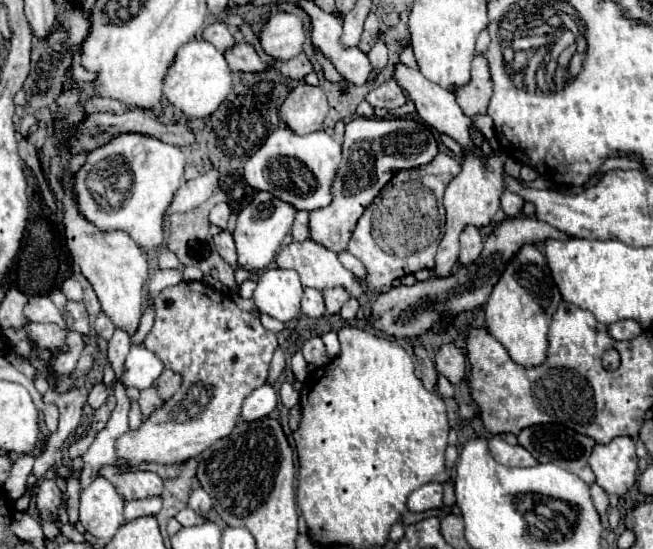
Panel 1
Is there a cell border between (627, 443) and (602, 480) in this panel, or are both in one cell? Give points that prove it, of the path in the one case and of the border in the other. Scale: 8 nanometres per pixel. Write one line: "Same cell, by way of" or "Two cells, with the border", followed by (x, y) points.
Same cell, by way of (611, 473)

